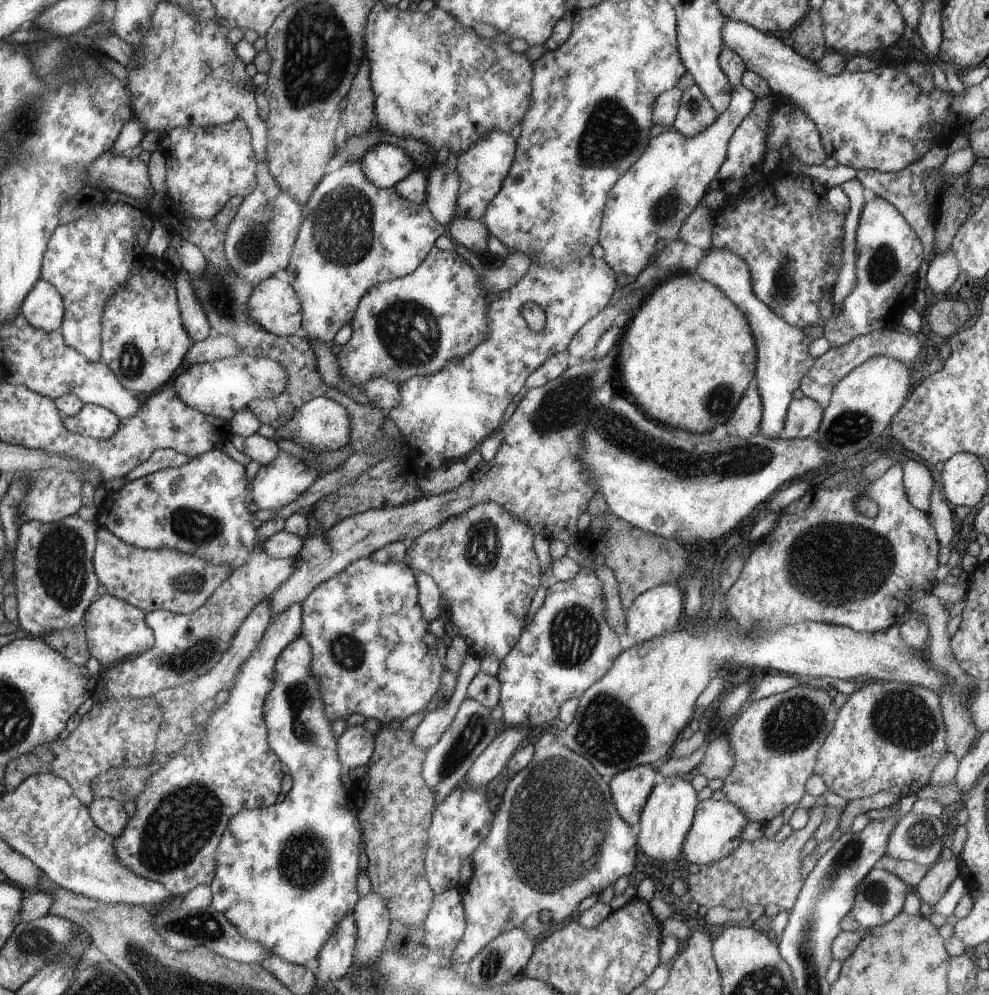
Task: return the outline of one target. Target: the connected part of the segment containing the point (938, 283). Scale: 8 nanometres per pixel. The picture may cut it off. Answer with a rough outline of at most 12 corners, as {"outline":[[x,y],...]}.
{"outline":[[950,248],[931,260],[926,288],[944,294],[958,278],[958,259]]}

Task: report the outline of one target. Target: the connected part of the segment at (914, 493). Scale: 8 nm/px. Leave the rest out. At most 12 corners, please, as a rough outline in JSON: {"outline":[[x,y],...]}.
{"outline":[[908,460],[905,491],[918,510],[927,512],[937,478],[931,468]]}

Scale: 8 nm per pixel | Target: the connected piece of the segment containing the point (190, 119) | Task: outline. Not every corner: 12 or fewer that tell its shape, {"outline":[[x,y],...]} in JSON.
{"outline":[[156,7],[127,78],[147,131],[260,116],[229,30]]}

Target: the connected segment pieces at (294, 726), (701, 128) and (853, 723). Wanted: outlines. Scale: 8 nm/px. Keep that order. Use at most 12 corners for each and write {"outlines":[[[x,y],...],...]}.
{"outlines":[[[314,650],[264,717],[292,777],[229,818],[211,904],[316,970],[361,900],[362,828]],[[695,84],[683,92],[671,126],[686,138],[704,133],[720,112]],[[869,680],[817,758],[849,801],[929,784],[947,752],[940,695]]]}

